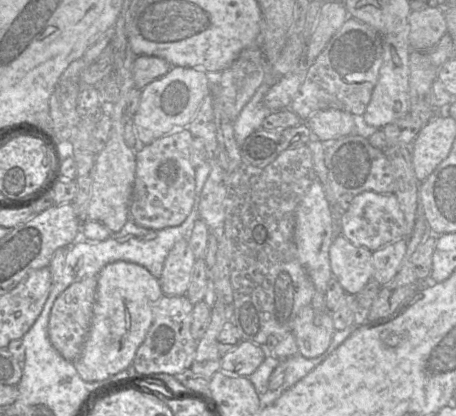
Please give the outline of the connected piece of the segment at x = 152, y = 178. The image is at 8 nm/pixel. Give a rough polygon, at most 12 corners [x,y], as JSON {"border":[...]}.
{"border":[[193,135],[135,150],[130,218],[182,224],[195,200]]}

